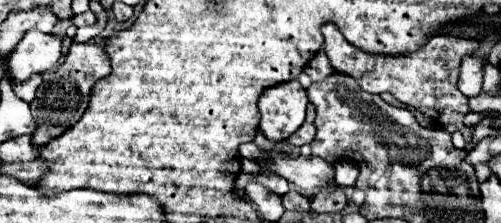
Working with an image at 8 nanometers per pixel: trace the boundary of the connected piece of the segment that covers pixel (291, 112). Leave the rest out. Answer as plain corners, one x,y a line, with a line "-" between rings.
290,80
284,84
276,84
272,88
266,88
258,100
258,108
262,114
260,130
270,140
284,140
286,136
290,136
290,132
294,132
302,126
304,116
306,116
306,106
308,106
308,96
298,80

